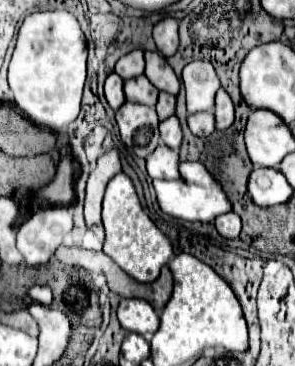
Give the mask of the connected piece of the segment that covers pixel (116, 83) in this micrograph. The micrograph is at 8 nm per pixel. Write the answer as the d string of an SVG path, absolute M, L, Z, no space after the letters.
M111 72L111 74L107 76L107 80L105 80L105 98L107 98L107 102L109 102L109 106L111 106L113 110L117 110L117 108L125 102L123 80L121 80L115 72Z

